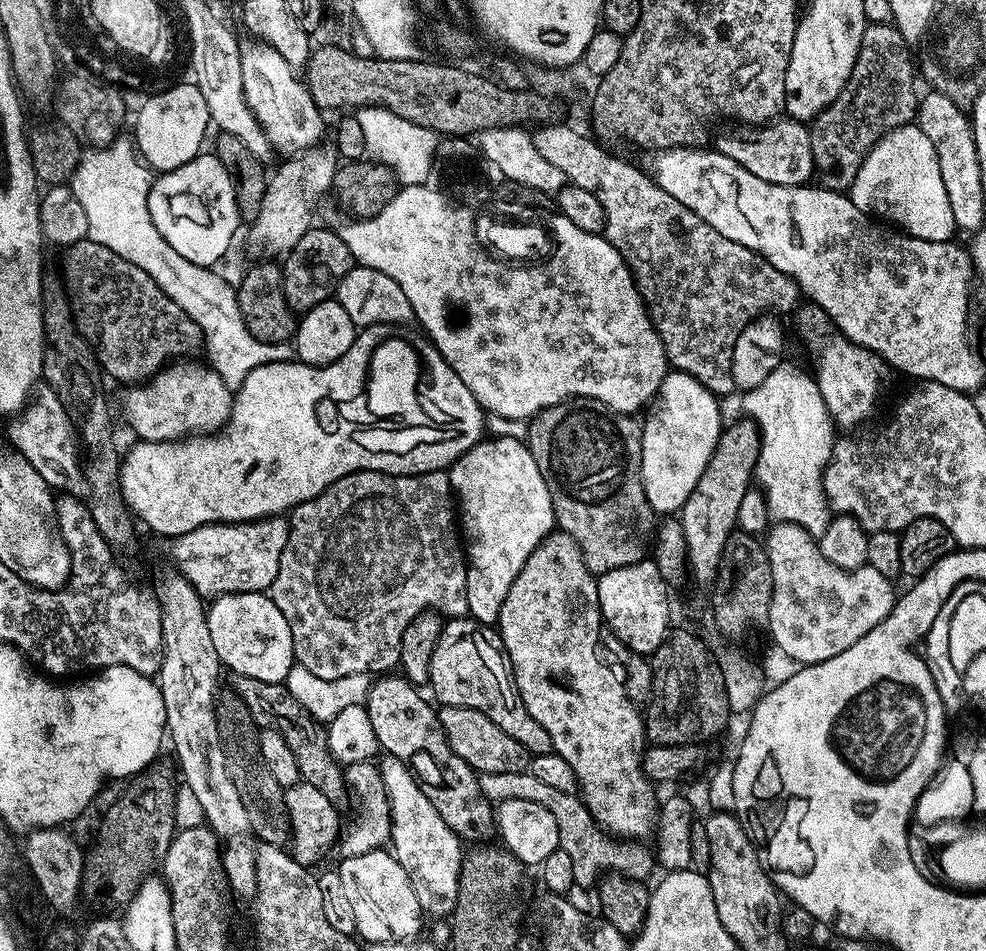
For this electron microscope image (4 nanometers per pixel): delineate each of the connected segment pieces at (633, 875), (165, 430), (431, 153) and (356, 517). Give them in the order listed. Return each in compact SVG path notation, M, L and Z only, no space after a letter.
M528 770L514 774L486 774L482 772L479 773L479 777L482 794L487 800L499 802L506 799L529 799L530 802L536 802L539 806L550 810L550 814L554 816L554 820L558 824L559 848L566 850L566 854L570 854L570 859L572 859L574 885L591 889L605 870L629 876L631 880L644 882L647 881L646 878L651 874L652 868L654 869L654 852L647 843L621 842L619 839L613 838L588 813L588 808L579 795L554 790L554 786L546 786L546 782L534 778L531 771Z
M184 358L179 362L169 363L160 369L151 380L143 386L128 386L123 389L124 397L120 400L120 408L124 411L124 420L137 432L141 441L166 442L167 440L183 440L197 434L215 434L232 419L233 389L222 382L222 378L211 366L205 363L195 364L192 358Z
M365 105L355 113L361 123L362 134L365 135L366 154L380 164L386 165L395 173L397 181L408 187L427 183L434 162L436 163L436 148L439 144L439 135L417 126L385 108Z
M447 471L427 472L417 476L391 476L385 472L351 472L338 482L334 482L322 494L302 502L292 509L287 517L288 537L282 550L282 558L278 562L278 574L274 578L270 595L272 601L282 610L282 618L290 626L292 635L292 654L295 663L301 668L310 670L310 674L318 674L323 680L342 678L346 674L384 674L395 669L400 663L400 643L402 630L410 626L412 619L420 612L439 612L448 618L464 618L468 616L466 602L466 552L462 547L462 536L458 531L458 512L454 507L452 483L448 480Z

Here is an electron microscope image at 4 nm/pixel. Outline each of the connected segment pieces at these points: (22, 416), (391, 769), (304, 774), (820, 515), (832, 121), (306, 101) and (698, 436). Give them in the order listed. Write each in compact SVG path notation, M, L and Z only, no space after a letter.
M41 383L12 422L8 428L8 436L16 447L13 449L23 456L26 462L30 462L30 466L34 466L38 474L42 474L48 487L60 494L83 497L87 493L88 483L84 477L78 428L52 387Z
M385 755L383 759L378 767L388 795L390 851L402 870L406 870L410 886L414 886L421 913L451 917L460 889L461 837L456 836L446 822L442 822L442 814L438 814L430 798L422 794L418 782L412 777L412 771L396 756Z
M229 673L227 678L230 682L229 689L242 698L256 726L262 730L267 727L273 728L286 739L286 744L290 746L291 753L295 755L295 761L298 762L301 781L317 787L332 804L343 805L342 802L348 798L346 774L343 767L333 758L329 748L327 727L309 714L306 708L290 694L285 683L266 683L260 678L248 678L236 673Z
M788 363L779 364L774 374L770 374L770 378L762 382L762 386L747 389L743 393L743 415L760 428L760 453L754 480L759 490L764 493L768 514L773 521L797 524L805 528L813 538L819 538L830 519L828 499L824 497L824 471L838 436L834 431L832 416L826 410L826 402L822 402L822 390L818 390L815 375L809 371L803 372L796 364Z
M895 23L886 24L868 24L862 34L862 46L858 50L858 58L854 62L854 70L850 74L850 78L846 82L846 86L842 90L842 94L838 94L838 98L834 98L834 102L830 102L830 106L826 106L826 110L822 110L817 114L815 120L811 121L810 131L812 133L812 153L814 154L814 162L816 163L816 172L818 173L819 183L825 188L834 188L837 190L848 190L854 182L855 176L858 174L858 166L862 166L862 162L866 158L866 154L874 147L878 141L887 132L892 132L895 128L900 128L903 124L913 123L916 119L916 109L918 107L918 91L916 92L916 80L918 84L918 74L914 69L914 58L908 54L910 46L904 41L904 35Z
M245 43L240 49L242 90L268 143L277 153L288 152L284 154L304 154L315 149L323 141L325 113L314 102L307 83L296 77L297 69L268 44L255 43Z
M670 370L664 376L660 391L656 393L650 407L648 417L643 417L642 427L642 490L646 494L646 502L657 514L676 514L690 498L690 490L698 486L698 478L702 478L702 470L710 462L714 450L720 441L722 423L720 424L721 401L698 378L685 372Z

